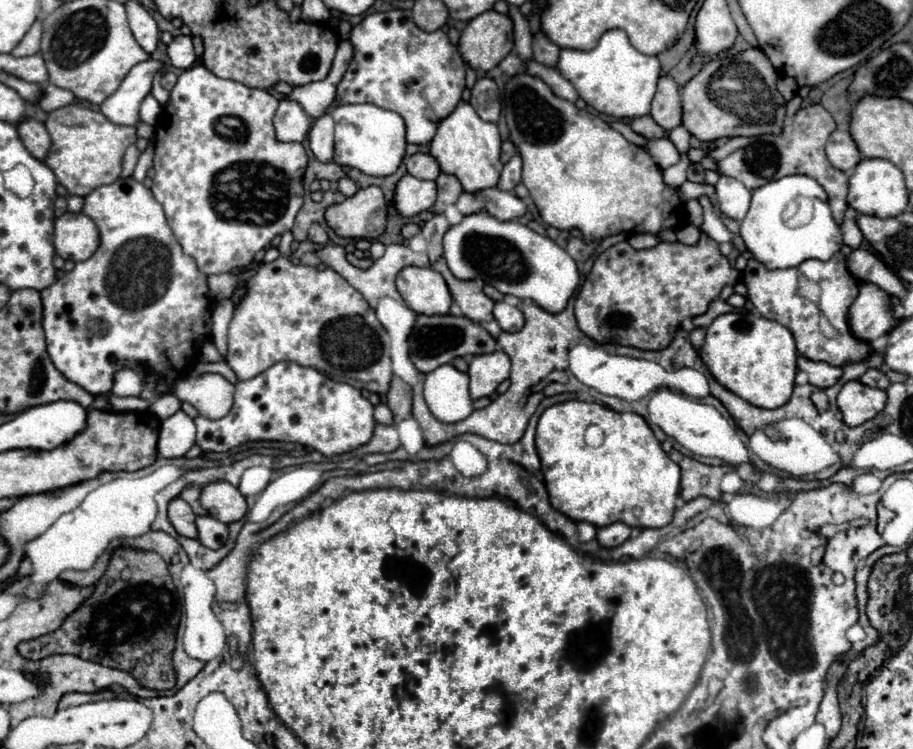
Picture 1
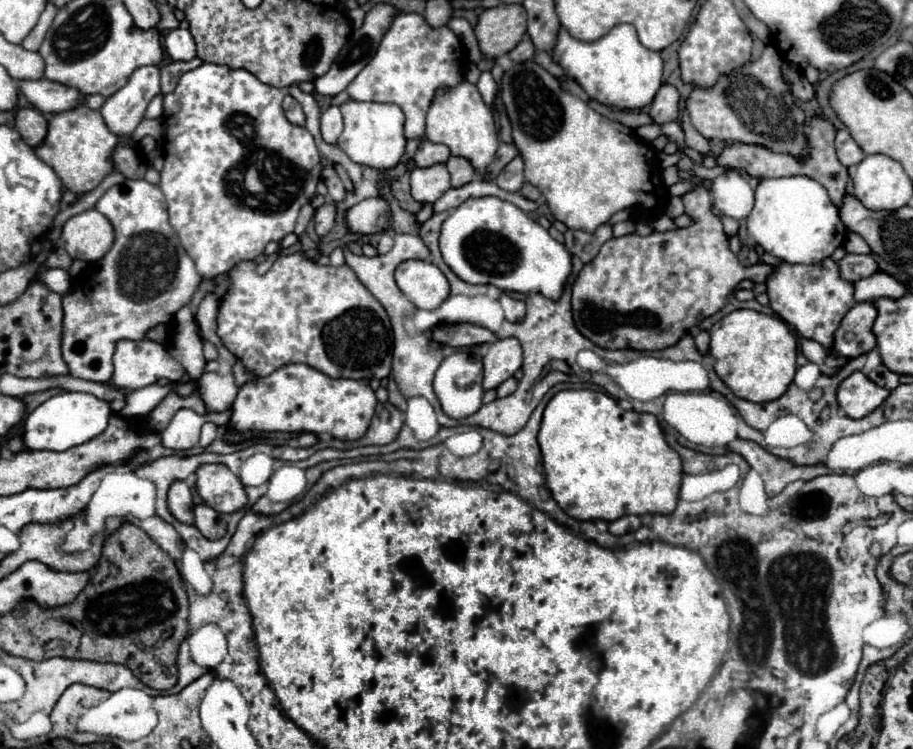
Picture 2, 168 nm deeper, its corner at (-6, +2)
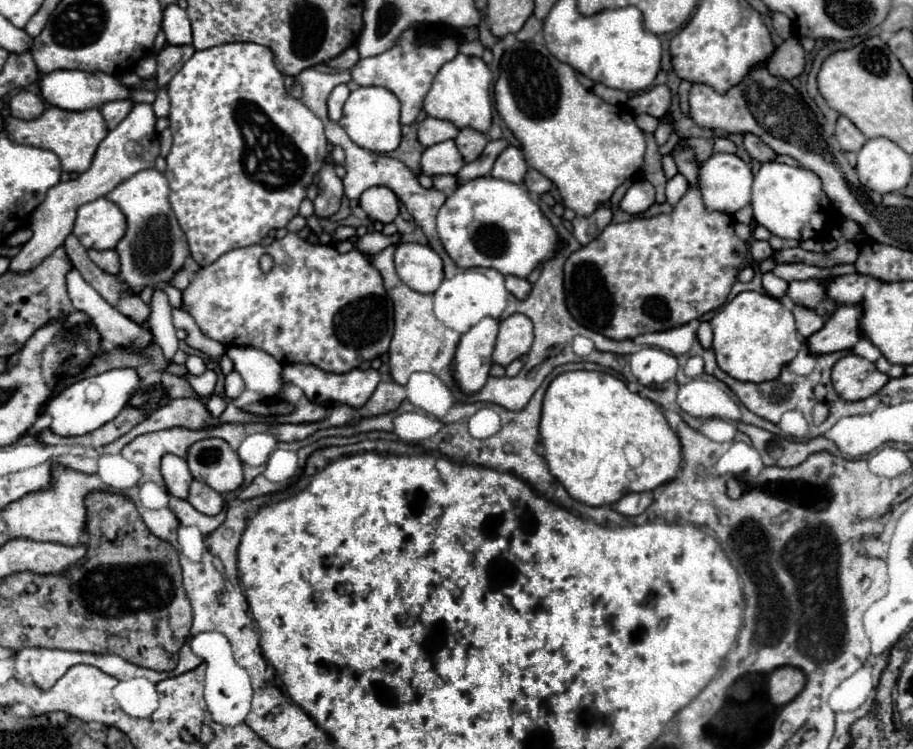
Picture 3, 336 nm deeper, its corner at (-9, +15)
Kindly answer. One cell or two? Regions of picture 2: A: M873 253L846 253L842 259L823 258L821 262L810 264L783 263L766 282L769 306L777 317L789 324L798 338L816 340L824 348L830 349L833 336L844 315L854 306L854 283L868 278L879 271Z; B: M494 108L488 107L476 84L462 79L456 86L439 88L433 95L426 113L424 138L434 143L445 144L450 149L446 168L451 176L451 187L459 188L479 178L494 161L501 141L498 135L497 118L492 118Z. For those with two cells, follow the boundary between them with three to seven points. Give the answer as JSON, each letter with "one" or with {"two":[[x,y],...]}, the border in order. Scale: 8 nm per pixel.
{"A":{"two":[[837,261],[839,275],[853,283]]},"B":{"two":[[451,155],[456,154],[466,157],[473,165],[478,176]]}}

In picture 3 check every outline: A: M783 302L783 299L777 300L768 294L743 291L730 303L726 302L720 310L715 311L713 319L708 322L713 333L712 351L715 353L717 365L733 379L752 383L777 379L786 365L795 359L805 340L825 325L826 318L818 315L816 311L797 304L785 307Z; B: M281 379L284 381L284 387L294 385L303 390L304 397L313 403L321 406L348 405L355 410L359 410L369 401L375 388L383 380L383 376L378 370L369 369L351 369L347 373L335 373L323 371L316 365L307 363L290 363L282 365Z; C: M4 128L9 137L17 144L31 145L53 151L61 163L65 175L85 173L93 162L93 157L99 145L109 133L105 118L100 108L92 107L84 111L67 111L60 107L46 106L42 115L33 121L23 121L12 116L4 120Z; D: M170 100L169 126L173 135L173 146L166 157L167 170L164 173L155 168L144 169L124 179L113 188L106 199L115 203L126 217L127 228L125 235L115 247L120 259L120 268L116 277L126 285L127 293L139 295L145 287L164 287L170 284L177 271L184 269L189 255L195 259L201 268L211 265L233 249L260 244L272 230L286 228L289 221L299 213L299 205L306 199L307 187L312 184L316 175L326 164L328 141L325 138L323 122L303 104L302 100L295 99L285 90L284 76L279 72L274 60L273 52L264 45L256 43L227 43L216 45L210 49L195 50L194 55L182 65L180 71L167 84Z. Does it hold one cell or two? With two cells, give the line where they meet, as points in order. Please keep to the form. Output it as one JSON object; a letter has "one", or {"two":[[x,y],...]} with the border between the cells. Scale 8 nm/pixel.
{"A":{"two":[[791,307],[796,330],[804,340]]},"B":"one","C":"one","D":{"two":[[164,173],[169,187],[168,203],[180,229],[185,235],[190,254]]}}

